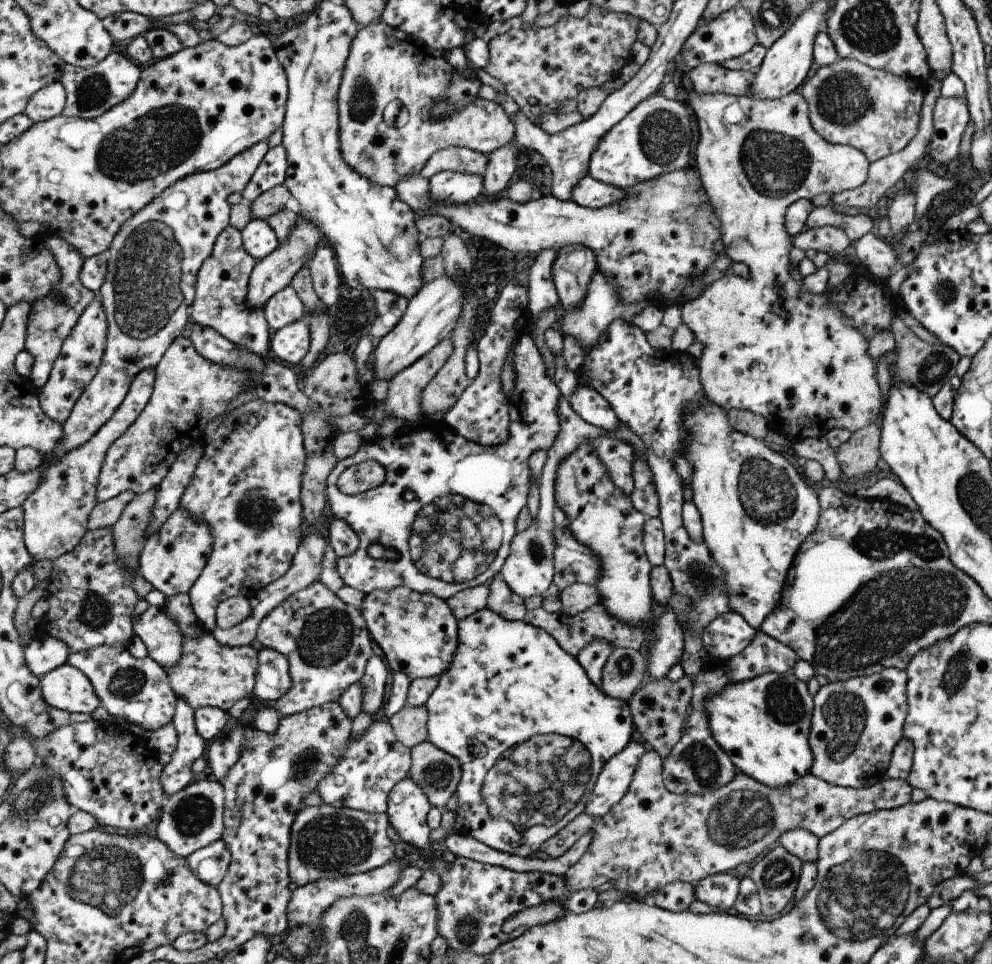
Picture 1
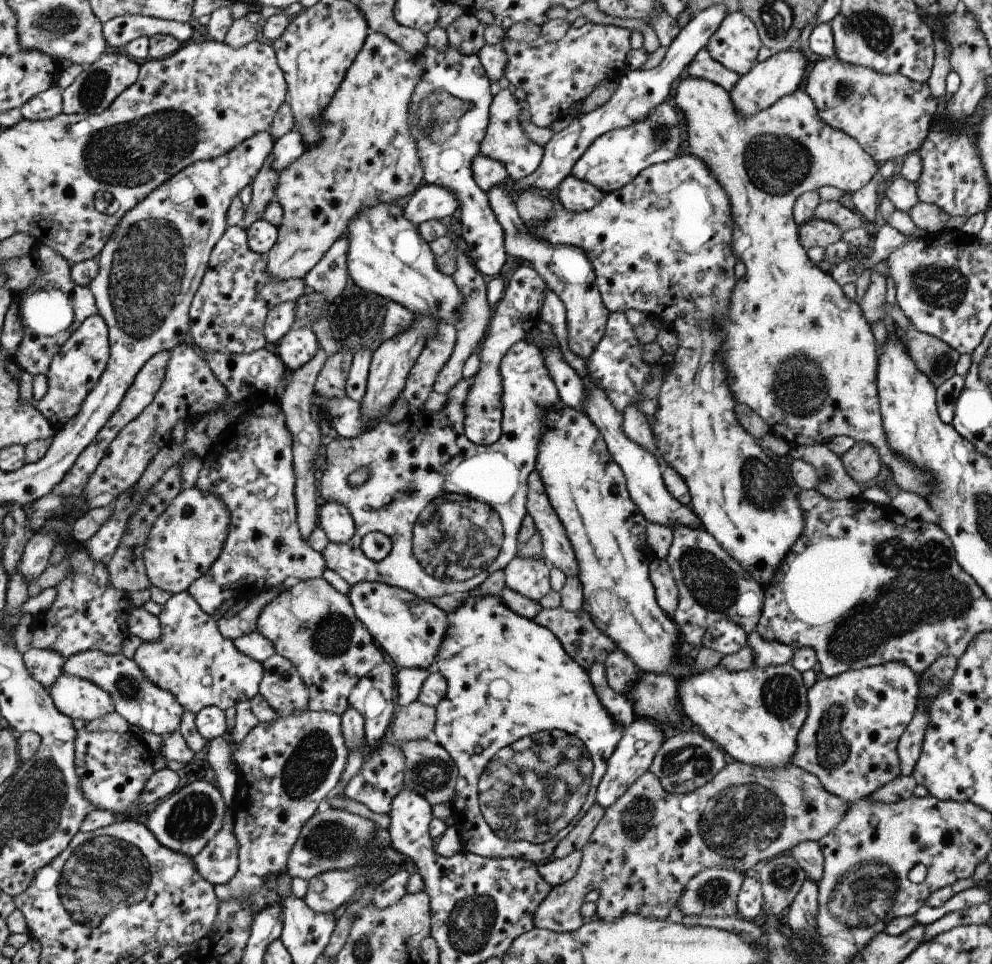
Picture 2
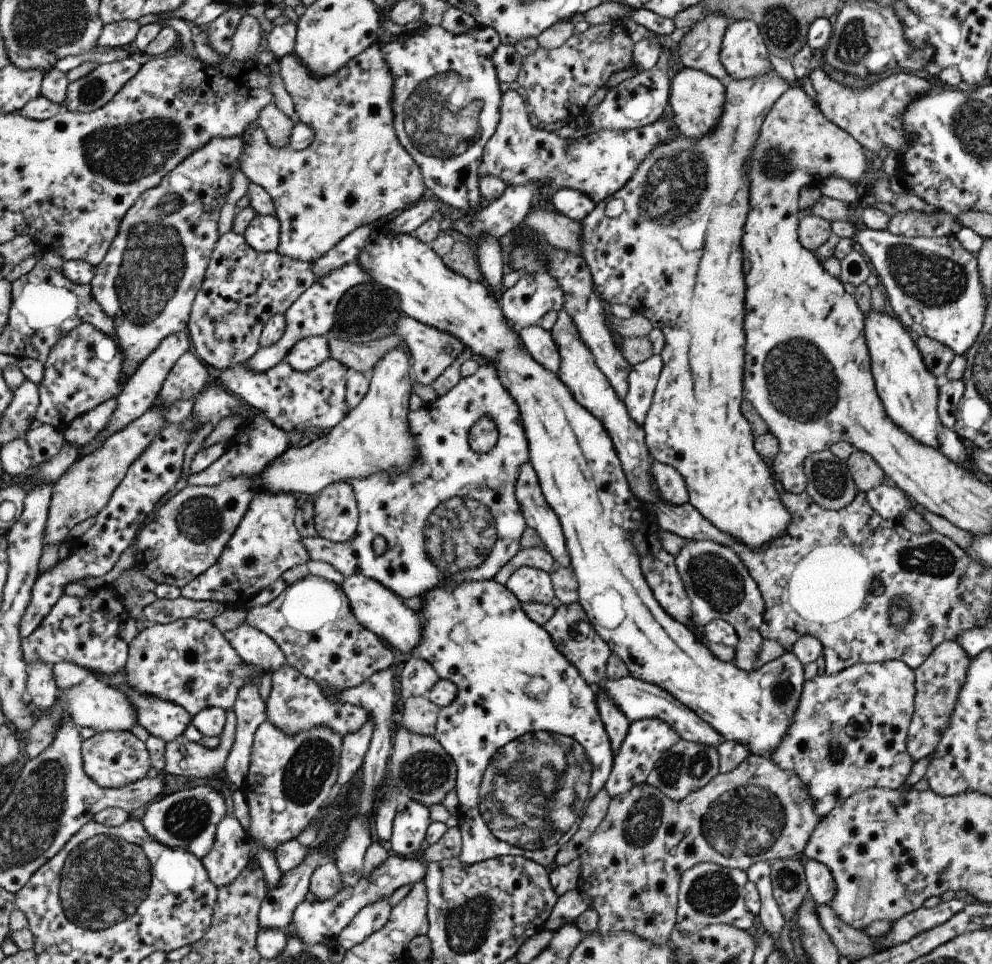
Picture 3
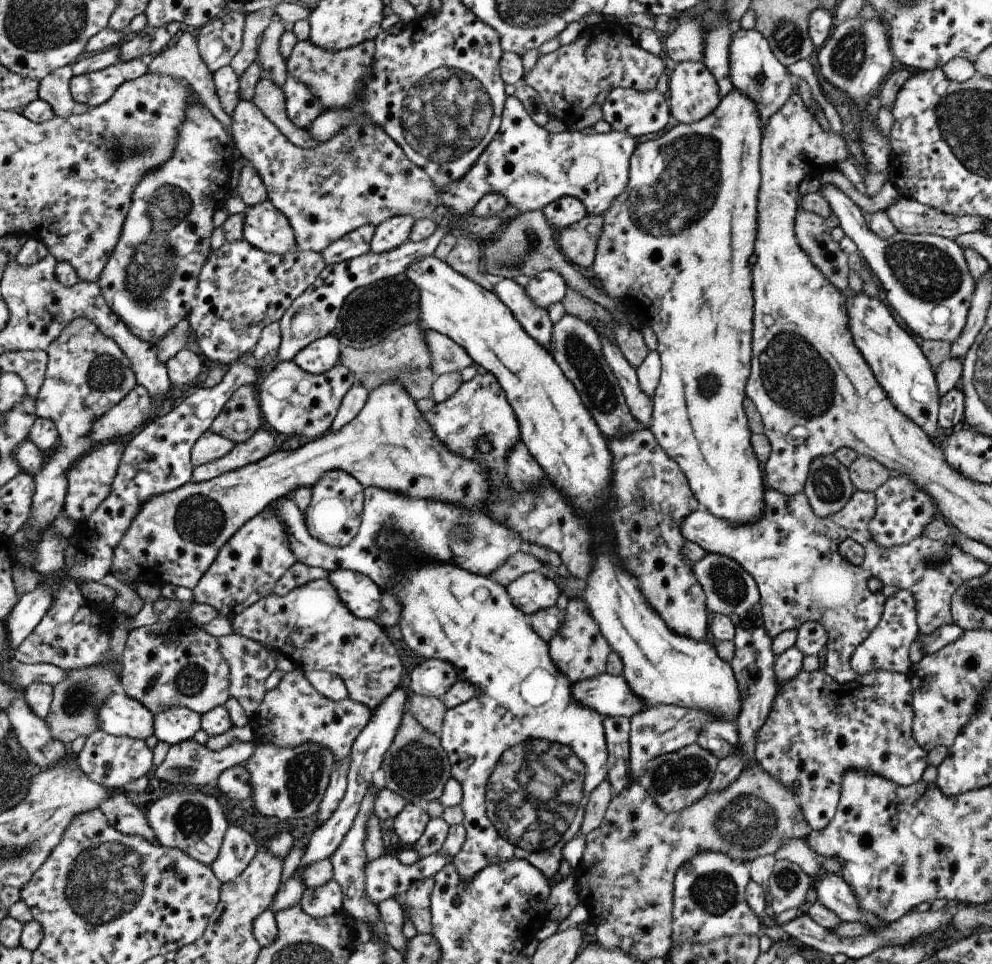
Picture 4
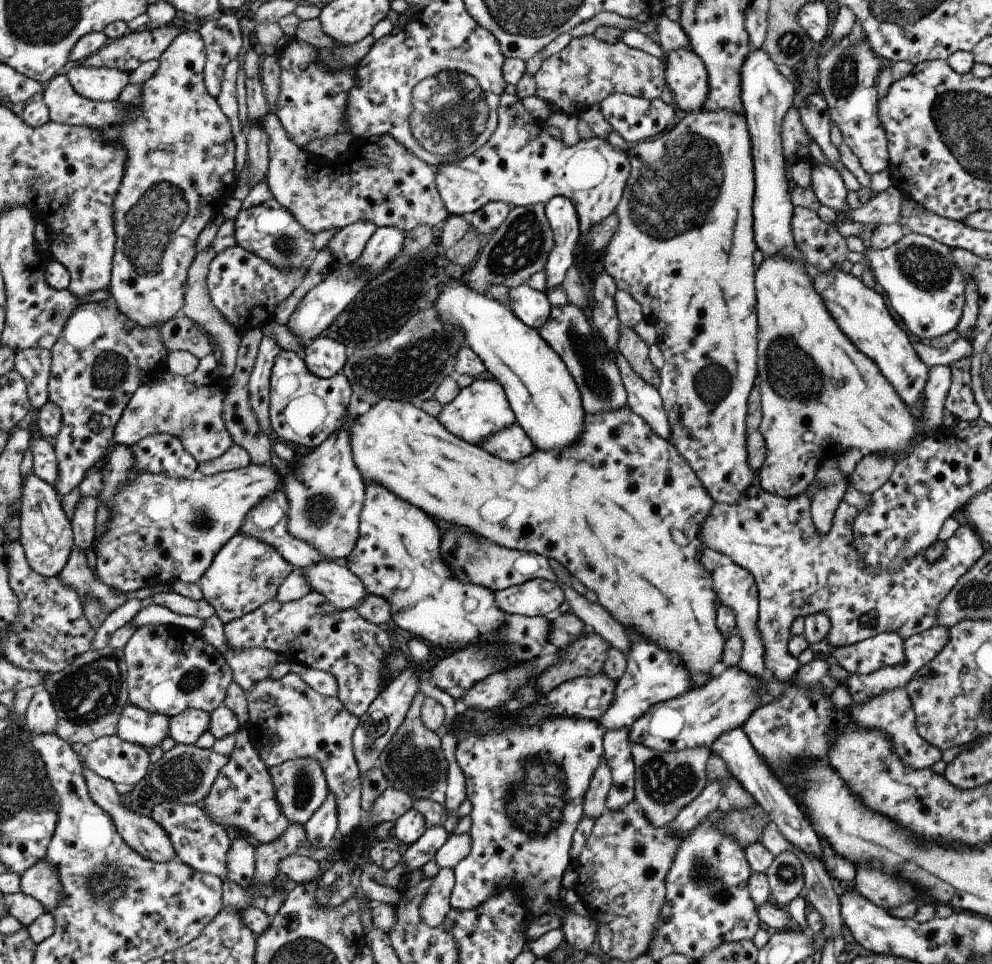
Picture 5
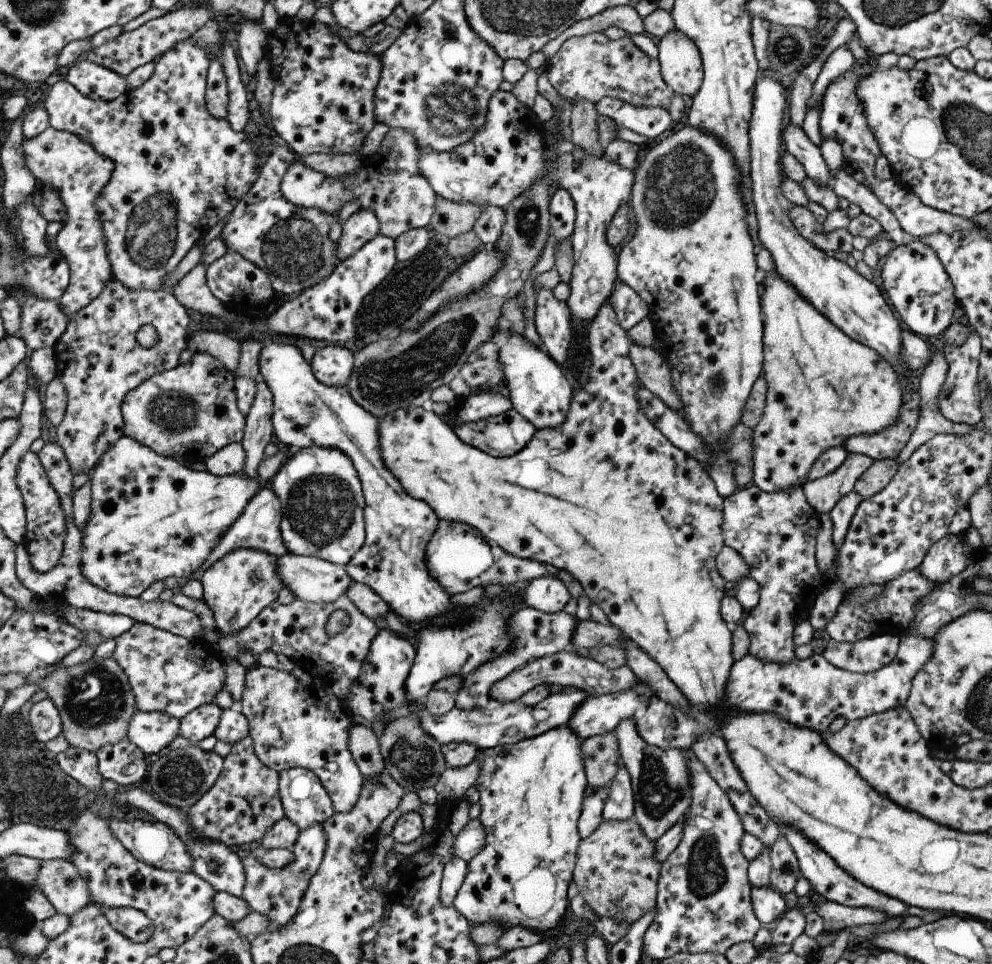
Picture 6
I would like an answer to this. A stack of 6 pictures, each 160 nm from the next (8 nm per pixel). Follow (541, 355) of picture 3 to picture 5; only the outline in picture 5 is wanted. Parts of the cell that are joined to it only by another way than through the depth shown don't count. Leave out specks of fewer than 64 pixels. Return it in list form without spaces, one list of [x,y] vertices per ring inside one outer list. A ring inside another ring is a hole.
[[[525,283],[507,290],[507,304],[515,318],[535,331],[547,322],[551,310],[546,294],[532,290]]]

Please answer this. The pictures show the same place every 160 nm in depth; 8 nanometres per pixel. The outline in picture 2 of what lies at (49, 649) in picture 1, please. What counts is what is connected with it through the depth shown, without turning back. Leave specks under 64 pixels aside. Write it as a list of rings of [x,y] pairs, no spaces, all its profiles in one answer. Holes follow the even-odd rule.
[[[31,648],[24,655],[25,664],[33,678],[50,690],[57,678],[65,673],[66,659],[57,650]]]

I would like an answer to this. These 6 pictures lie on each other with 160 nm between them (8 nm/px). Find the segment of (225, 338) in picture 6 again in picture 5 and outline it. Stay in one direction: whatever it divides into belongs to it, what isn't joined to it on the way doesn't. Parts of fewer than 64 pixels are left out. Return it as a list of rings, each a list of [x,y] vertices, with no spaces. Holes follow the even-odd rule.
[[[182,314],[161,326],[159,336],[167,350],[188,351],[200,360],[213,352],[207,334],[191,318]]]

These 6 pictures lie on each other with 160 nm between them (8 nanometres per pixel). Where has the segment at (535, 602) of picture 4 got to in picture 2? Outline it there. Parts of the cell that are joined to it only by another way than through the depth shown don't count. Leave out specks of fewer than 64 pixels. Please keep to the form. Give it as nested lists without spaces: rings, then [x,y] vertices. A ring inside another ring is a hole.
[[[513,556],[502,571],[505,587],[528,600],[538,602],[550,590],[549,570],[542,556]]]

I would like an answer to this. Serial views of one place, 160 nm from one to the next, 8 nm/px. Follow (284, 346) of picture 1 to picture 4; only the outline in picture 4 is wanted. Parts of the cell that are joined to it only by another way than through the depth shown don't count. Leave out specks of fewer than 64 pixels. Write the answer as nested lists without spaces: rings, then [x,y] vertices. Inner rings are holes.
[[[325,335],[301,348],[292,361],[305,372],[321,374],[338,363],[340,348],[333,335]]]

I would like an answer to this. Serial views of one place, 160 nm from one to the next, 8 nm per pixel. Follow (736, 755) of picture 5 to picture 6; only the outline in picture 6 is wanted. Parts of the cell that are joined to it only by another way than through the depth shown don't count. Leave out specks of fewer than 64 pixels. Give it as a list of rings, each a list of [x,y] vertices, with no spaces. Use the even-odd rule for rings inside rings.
[[[779,827],[779,830],[796,856],[800,874],[809,882],[811,892],[816,892],[828,901],[835,901],[848,907],[866,908],[885,913],[887,918],[896,916],[905,918],[903,912],[905,912],[907,906],[904,902],[888,897],[886,894],[881,894],[849,876],[844,870],[836,866],[835,862],[827,856],[826,852],[823,852],[808,838],[799,834],[797,830],[793,830],[790,827]]]

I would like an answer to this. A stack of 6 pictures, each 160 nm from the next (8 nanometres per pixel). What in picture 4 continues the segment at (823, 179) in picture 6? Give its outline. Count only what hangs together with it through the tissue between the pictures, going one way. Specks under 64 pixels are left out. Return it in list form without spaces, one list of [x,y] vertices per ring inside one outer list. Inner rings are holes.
[[[825,184],[818,192],[825,198],[845,237],[855,244],[862,262],[879,280],[885,291],[886,306],[902,321],[908,333],[953,344],[963,332],[975,289],[961,248],[953,240],[929,233],[896,233],[889,238],[878,238],[869,231],[866,215],[841,190]]]

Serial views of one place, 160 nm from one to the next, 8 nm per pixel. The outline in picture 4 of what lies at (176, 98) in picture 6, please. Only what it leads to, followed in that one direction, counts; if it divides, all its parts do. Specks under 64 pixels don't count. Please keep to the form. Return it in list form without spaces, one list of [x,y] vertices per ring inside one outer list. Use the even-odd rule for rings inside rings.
[[[67,65],[40,81],[40,98],[51,104],[54,113],[61,118],[83,115],[93,109],[73,98],[71,77],[74,74],[72,65]],[[193,93],[192,101],[186,108],[184,124],[180,126],[180,137],[178,138],[174,155],[164,165],[149,171],[133,191],[131,208],[128,217],[124,222],[124,229],[120,236],[120,242],[113,251],[112,258],[108,262],[108,266],[101,275],[98,283],[104,290],[105,298],[108,300],[112,309],[126,322],[127,326],[143,340],[153,342],[160,341],[179,325],[181,321],[187,319],[192,313],[193,308],[196,307],[198,302],[200,272],[207,262],[209,254],[211,254],[212,234],[216,228],[214,225],[214,218],[216,217],[216,212],[221,207],[226,206],[229,190],[231,189],[230,182],[235,148],[236,144],[234,143],[234,139],[229,136],[227,128],[223,126],[223,123],[220,120],[217,120],[217,117],[211,112],[211,109],[200,101],[198,94]]]

